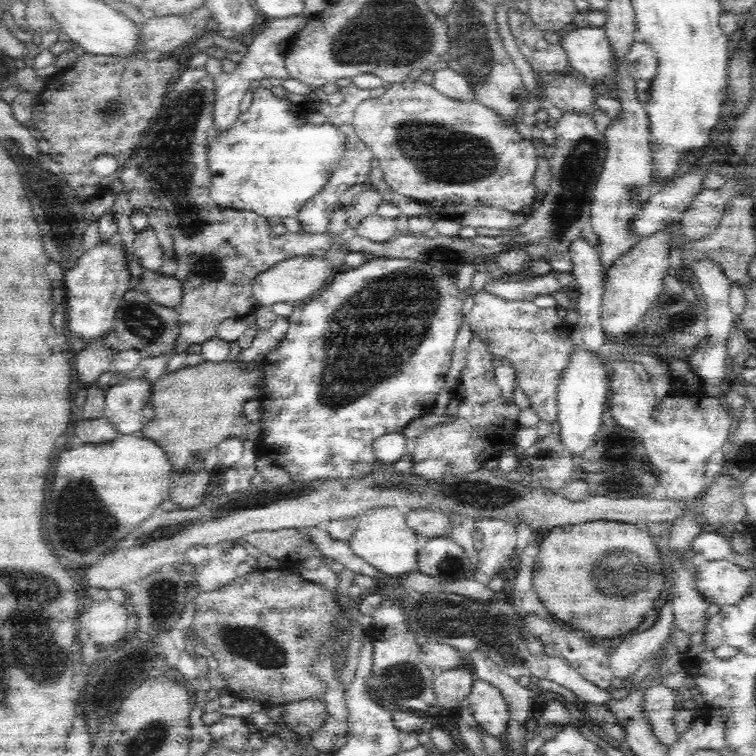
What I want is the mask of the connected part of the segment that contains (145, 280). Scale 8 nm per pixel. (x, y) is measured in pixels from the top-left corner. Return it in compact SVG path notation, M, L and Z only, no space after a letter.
M143 269L139 283L140 290L156 304L174 308L182 298L182 283L176 277L163 272Z

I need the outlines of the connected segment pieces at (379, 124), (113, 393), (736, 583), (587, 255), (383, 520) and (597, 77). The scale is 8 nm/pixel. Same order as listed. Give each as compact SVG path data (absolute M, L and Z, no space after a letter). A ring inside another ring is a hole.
M404 80L399 83L392 83L392 86L386 89L386 92L384 92L382 96L362 102L362 104L358 106L353 120L353 128L358 134L360 141L368 146L368 149L374 153L374 159L378 159L380 162L379 168L384 172L383 181L385 184L391 189L394 189L397 193L402 194L402 196L430 207L432 212L441 214L441 218L459 220L463 212L470 210L476 205L490 205L518 213L531 210L539 201L540 194L534 186L534 176L539 158L536 153L538 144L533 146L532 142L525 140L519 134L514 125L506 125L506 123L502 121L502 117L482 104L476 103L475 101L459 102L458 100L451 100L450 97L446 97L444 94L436 91L431 84L423 83L420 80Z
M122 378L105 391L103 418L119 435L140 434L142 428L154 420L150 405L153 383L142 378Z
M730 558L700 560L695 570L697 590L709 605L721 607L740 603L749 594L753 583L751 569L732 563Z
M579 237L569 248L573 280L578 284L580 295L577 301L577 317L578 321L573 326L575 329L571 331L571 343L575 348L583 348L592 354L598 354L598 350L605 342L605 336L601 329L601 302L604 294L604 282L606 272L603 271L602 263L597 246L592 246Z
M378 507L362 512L358 517L328 522L328 534L334 539L350 543L354 554L388 576L400 576L417 568L418 546L416 533L396 507Z
M604 27L578 28L561 35L570 71L601 83L602 78L616 74L616 57Z

